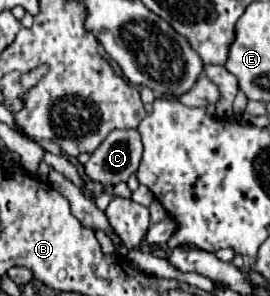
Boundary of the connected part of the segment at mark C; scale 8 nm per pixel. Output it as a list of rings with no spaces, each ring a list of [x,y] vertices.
[[[115,129],[111,135],[91,153],[85,163],[85,175],[93,183],[101,183],[105,191],[113,185],[129,181],[141,163],[141,137],[137,129]]]

